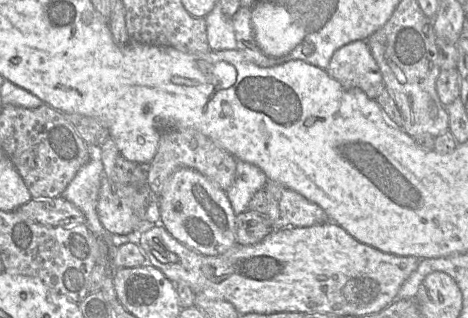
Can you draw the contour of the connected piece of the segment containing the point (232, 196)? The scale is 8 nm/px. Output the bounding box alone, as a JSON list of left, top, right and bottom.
[226,160,267,216]

